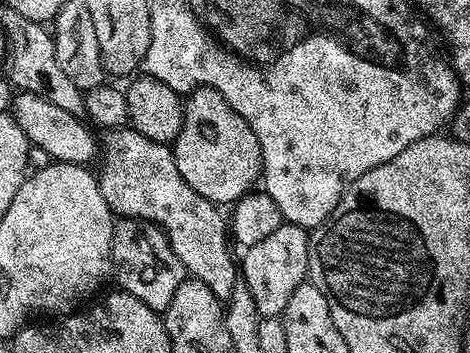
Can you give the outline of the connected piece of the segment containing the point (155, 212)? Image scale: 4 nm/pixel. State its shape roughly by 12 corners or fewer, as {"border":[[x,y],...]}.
{"border":[[132,127],[100,141],[111,213],[159,225],[187,274],[230,300],[223,210]]}

